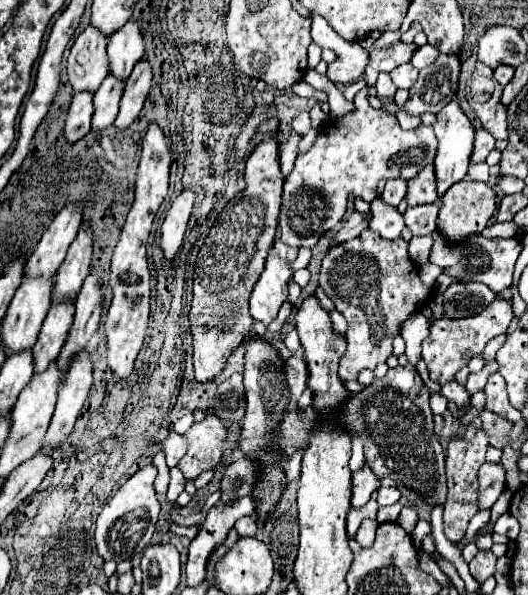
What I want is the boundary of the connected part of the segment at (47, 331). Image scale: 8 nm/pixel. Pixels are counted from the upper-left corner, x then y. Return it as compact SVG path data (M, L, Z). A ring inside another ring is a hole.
M67 302L67 306L51 306L47 318L43 320L39 338L33 346L35 354L35 372L43 372L51 360L61 352L67 334L71 330L71 322L75 316L75 304Z

